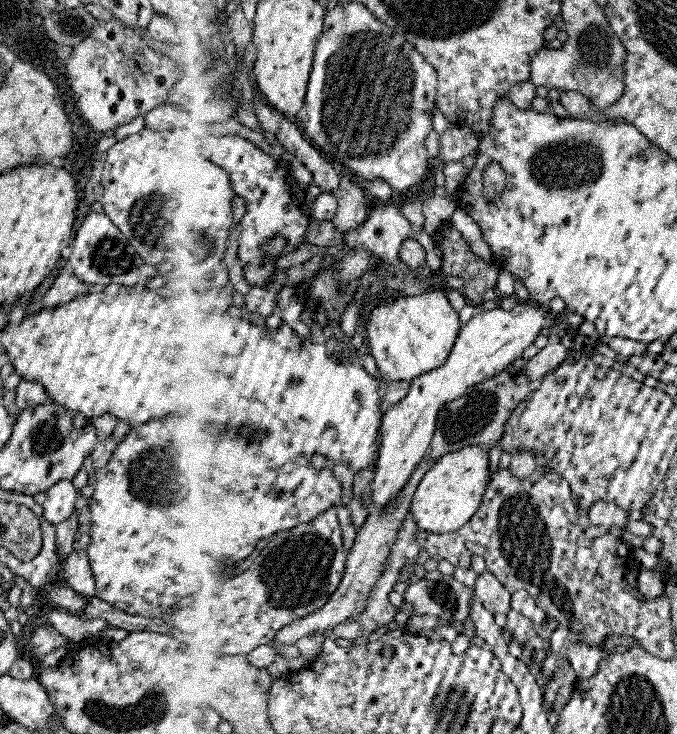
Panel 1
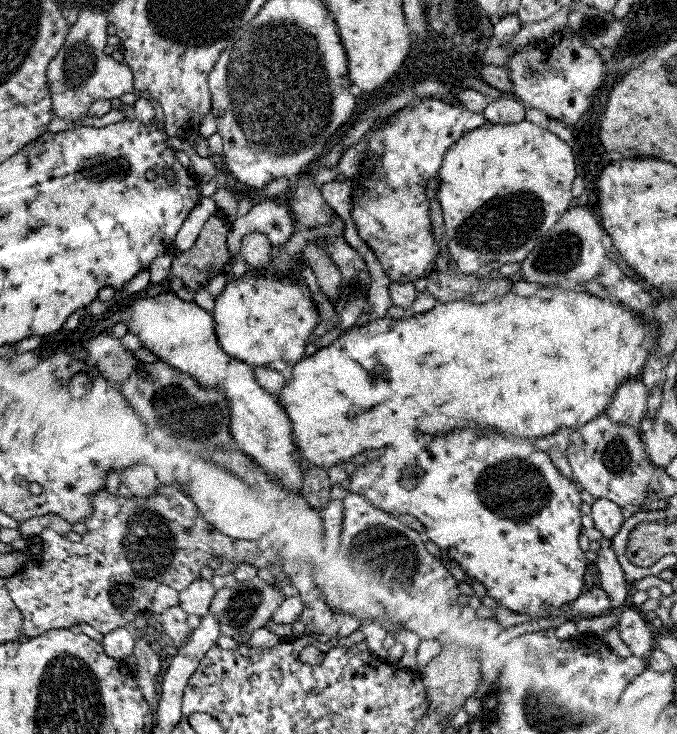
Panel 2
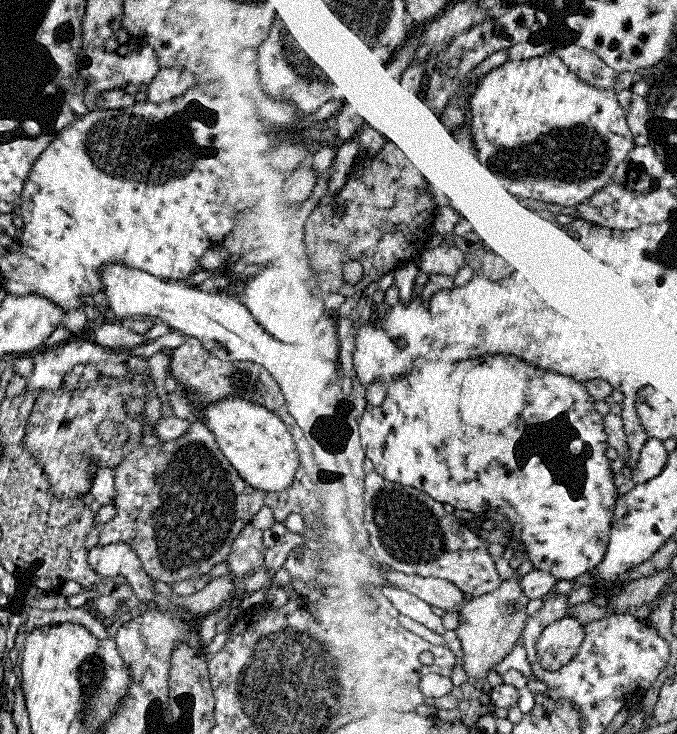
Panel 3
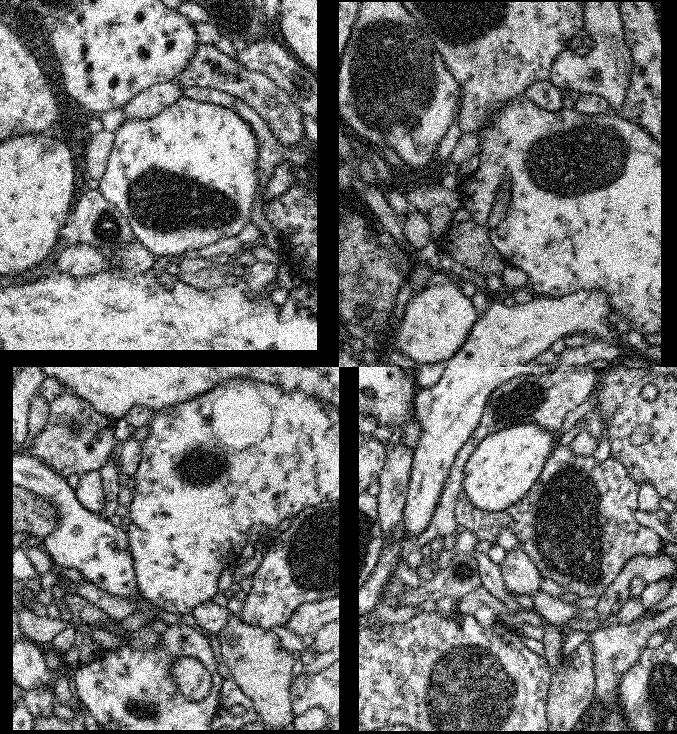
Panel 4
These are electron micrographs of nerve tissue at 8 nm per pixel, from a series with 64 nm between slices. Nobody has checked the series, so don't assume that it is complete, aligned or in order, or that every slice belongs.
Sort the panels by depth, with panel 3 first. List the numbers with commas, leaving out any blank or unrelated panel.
3, 4, 1, 2

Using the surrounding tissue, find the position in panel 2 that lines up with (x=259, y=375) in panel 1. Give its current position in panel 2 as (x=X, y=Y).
(x=418, y=366)

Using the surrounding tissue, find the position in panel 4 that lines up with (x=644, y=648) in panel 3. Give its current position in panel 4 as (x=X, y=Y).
(x=102, y=683)

